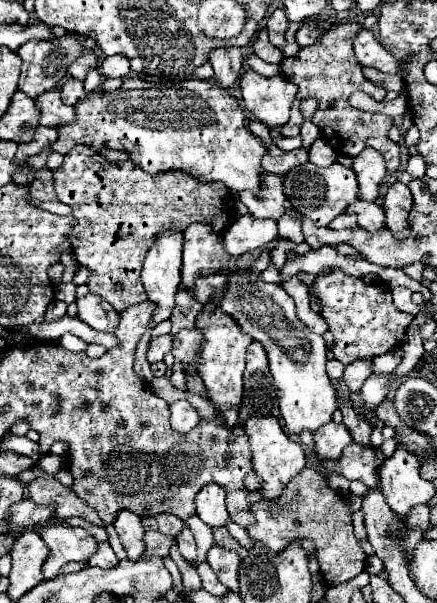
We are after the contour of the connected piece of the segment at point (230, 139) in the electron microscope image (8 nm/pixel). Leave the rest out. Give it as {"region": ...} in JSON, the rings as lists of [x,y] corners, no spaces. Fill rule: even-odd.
{"region":[[[132,77],[122,81],[122,85],[114,93],[86,93],[84,99],[74,105],[74,111],[76,119],[68,125],[56,127],[58,139],[46,149],[64,155],[74,145],[86,145],[96,153],[100,153],[104,147],[126,149],[130,153],[130,159],[150,175],[164,171],[184,171],[200,183],[222,181],[232,193],[248,189],[258,195],[260,191],[260,159],[266,155],[266,149],[262,141],[248,131],[244,123],[244,111],[236,97],[230,95],[224,87],[220,87],[220,83],[216,83],[214,79],[184,79],[180,83],[162,85]]]}

